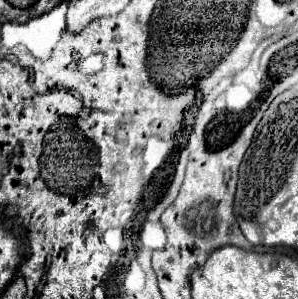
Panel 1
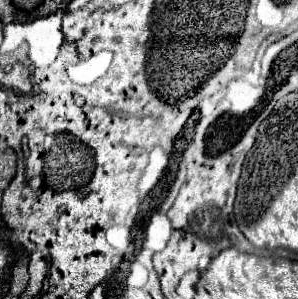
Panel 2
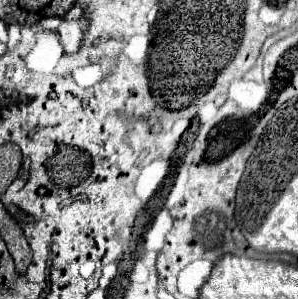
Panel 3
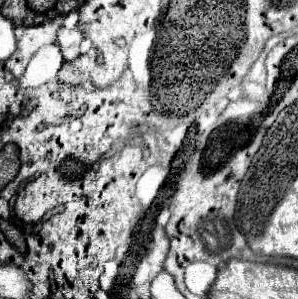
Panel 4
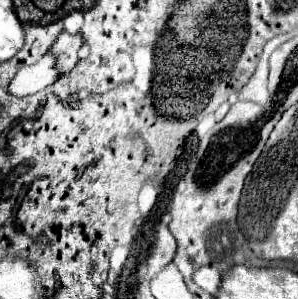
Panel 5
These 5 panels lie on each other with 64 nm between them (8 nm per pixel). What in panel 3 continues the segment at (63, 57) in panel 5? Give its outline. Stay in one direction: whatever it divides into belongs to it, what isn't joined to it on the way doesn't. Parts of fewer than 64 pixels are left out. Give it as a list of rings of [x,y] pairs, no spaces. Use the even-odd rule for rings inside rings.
[[[62,20],[60,28],[58,28],[58,34],[60,34],[60,44],[64,46],[66,54],[74,54],[78,48],[80,48],[80,42],[82,42],[82,28],[80,28],[80,20]]]

